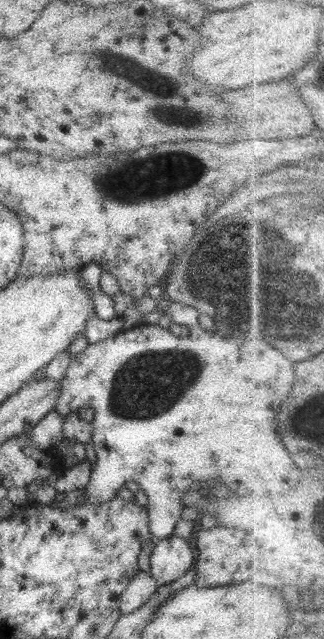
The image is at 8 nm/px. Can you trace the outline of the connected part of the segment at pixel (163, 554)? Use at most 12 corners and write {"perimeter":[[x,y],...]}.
{"perimeter":[[178,536],[155,540],[150,574],[159,586],[193,568],[193,542]]}

